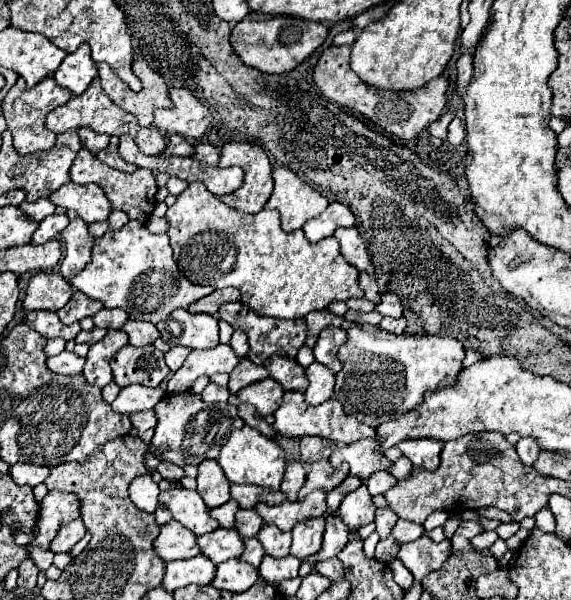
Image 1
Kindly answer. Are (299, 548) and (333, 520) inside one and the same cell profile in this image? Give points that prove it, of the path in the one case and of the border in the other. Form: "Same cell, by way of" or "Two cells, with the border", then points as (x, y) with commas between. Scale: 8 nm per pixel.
Two cells, with the border (306, 560), (309, 557), (311, 557), (311, 555), (319, 553), (319, 551), (321, 550), (323, 544), (324, 530), (326, 527), (326, 521), (324, 517)

